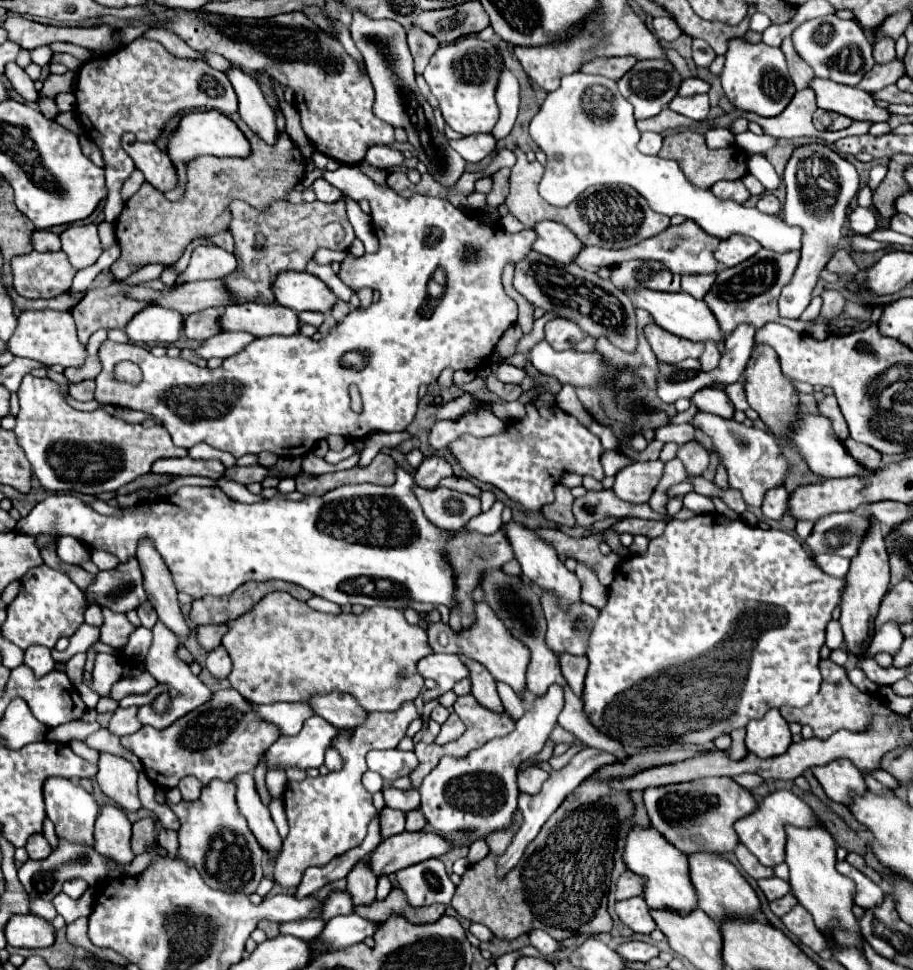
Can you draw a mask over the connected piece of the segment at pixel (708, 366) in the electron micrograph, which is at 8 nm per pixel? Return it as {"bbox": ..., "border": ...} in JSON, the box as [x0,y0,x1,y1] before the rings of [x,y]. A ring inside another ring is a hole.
{"bbox":[701,341,721,371],"border":[[[707,341],[705,343],[705,351],[701,355],[701,363],[703,363],[703,371],[715,371],[715,367],[719,367],[719,359],[721,359],[721,353],[717,351],[715,343]]]}

